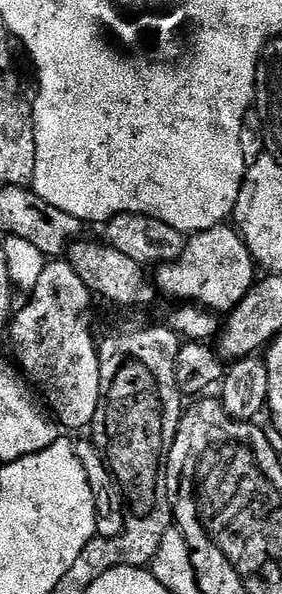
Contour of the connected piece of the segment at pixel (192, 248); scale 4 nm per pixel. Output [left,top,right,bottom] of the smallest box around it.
[154,225,258,313]

